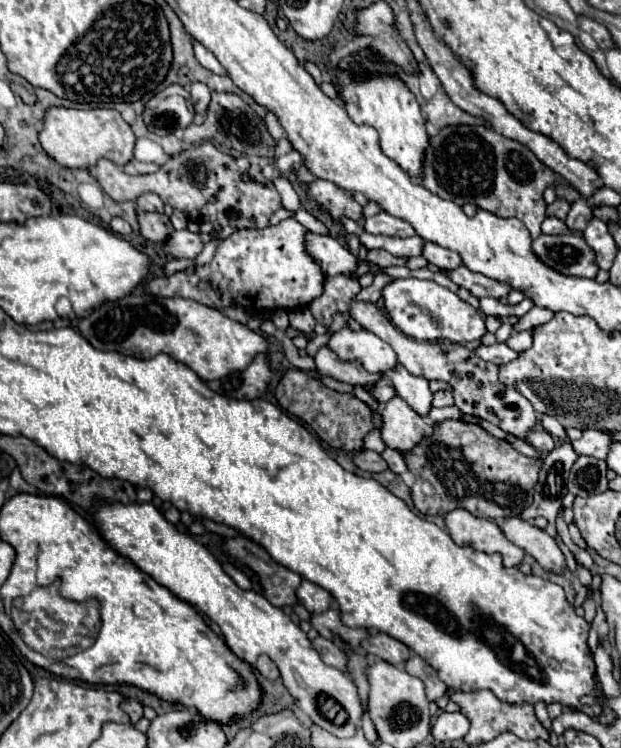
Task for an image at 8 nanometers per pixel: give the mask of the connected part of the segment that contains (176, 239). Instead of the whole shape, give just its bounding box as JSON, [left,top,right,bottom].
[164,231,204,259]

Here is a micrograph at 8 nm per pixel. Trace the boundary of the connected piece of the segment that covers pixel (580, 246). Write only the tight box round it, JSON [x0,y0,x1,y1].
[534,235,598,279]

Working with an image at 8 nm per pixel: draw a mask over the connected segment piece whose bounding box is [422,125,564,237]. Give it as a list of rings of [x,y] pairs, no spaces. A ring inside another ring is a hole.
[[[460,125],[444,127],[430,139],[430,147],[424,157],[422,185],[434,195],[454,201],[456,205],[472,203],[498,217],[520,219],[532,237],[538,237],[540,225],[546,217],[542,193],[546,187],[554,187],[556,181],[564,181],[522,143],[502,137],[488,125]]]

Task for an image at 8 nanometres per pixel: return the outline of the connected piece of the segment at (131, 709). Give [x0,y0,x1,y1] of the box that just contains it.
[122,699,142,723]

